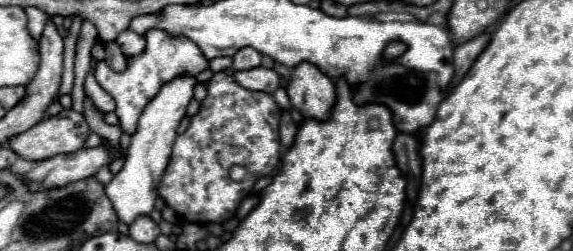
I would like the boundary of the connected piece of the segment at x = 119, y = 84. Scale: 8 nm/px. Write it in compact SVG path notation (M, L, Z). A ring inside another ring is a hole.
M149 30L145 34L145 50L139 56L127 58L127 68L123 72L113 72L105 60L99 60L95 66L95 80L105 92L109 92L115 98L115 114L119 116L121 130L133 134L143 108L157 96L163 84L171 82L177 76L197 76L205 68L209 68L209 60L201 52L201 48L189 38L173 36L165 30Z

